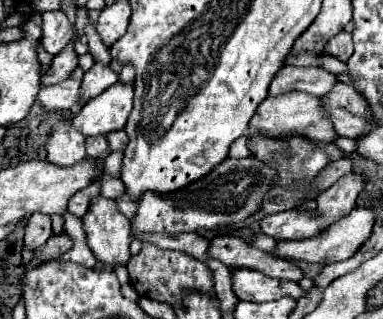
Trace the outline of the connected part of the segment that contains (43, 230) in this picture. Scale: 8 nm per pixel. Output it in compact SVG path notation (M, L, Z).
M36 212L26 224L26 236L24 236L24 246L30 250L36 250L46 244L46 240L52 236L52 222L48 214Z

